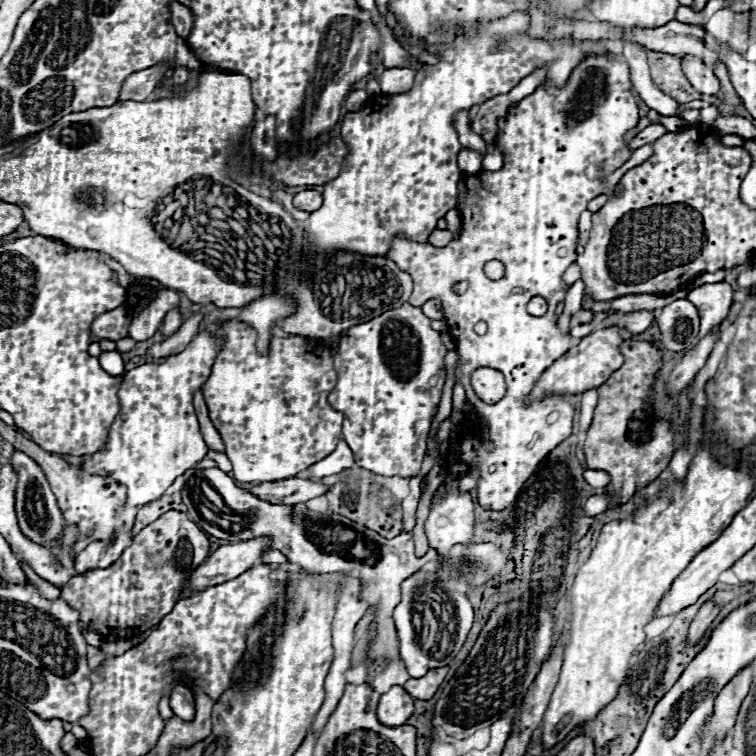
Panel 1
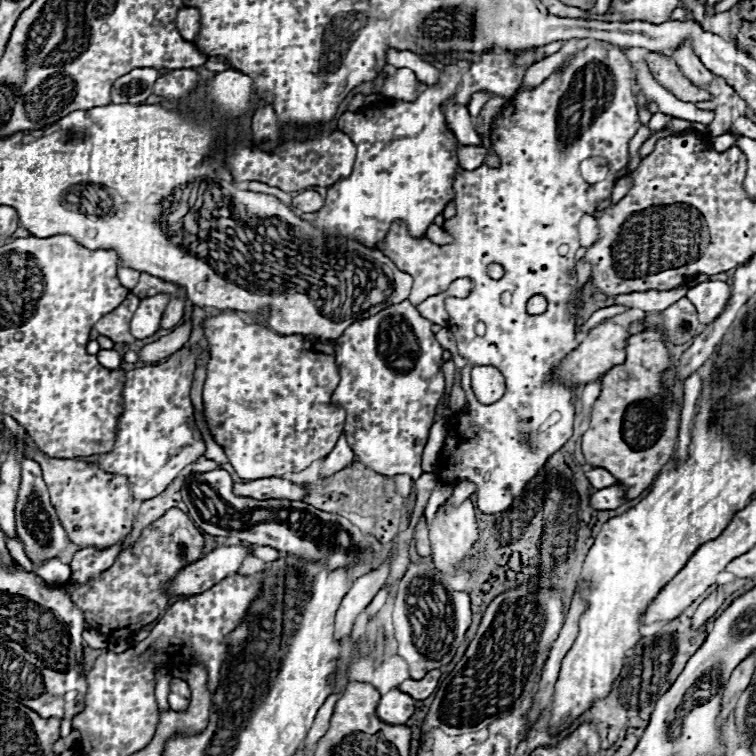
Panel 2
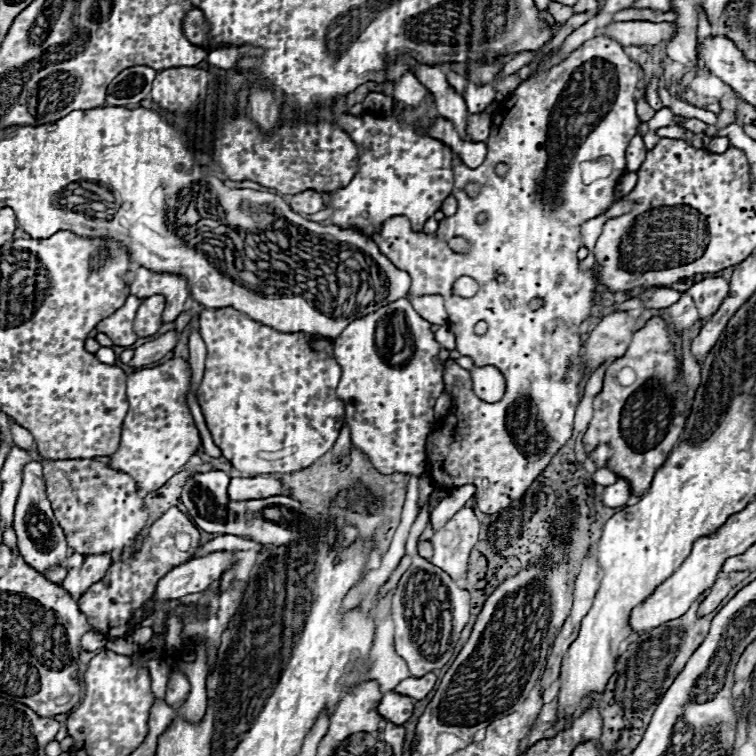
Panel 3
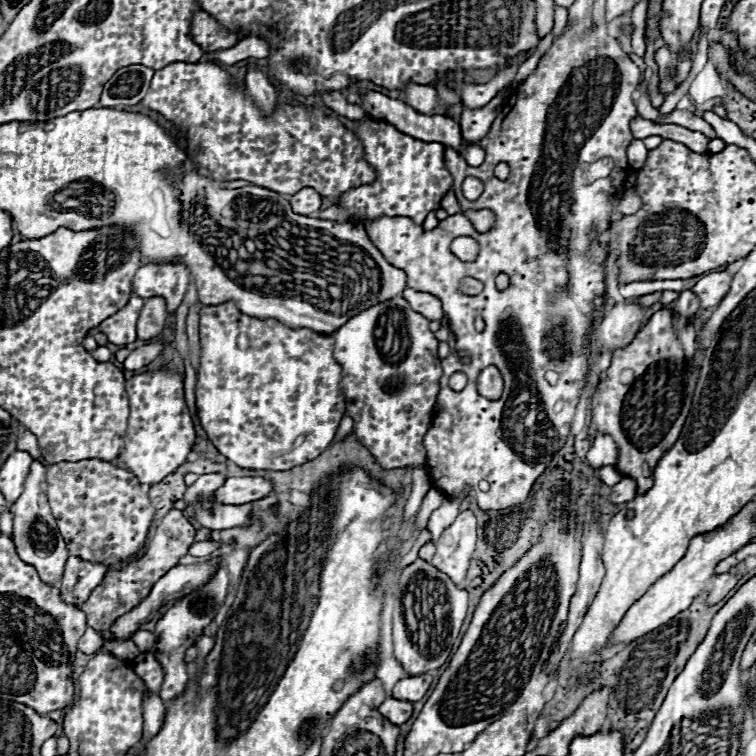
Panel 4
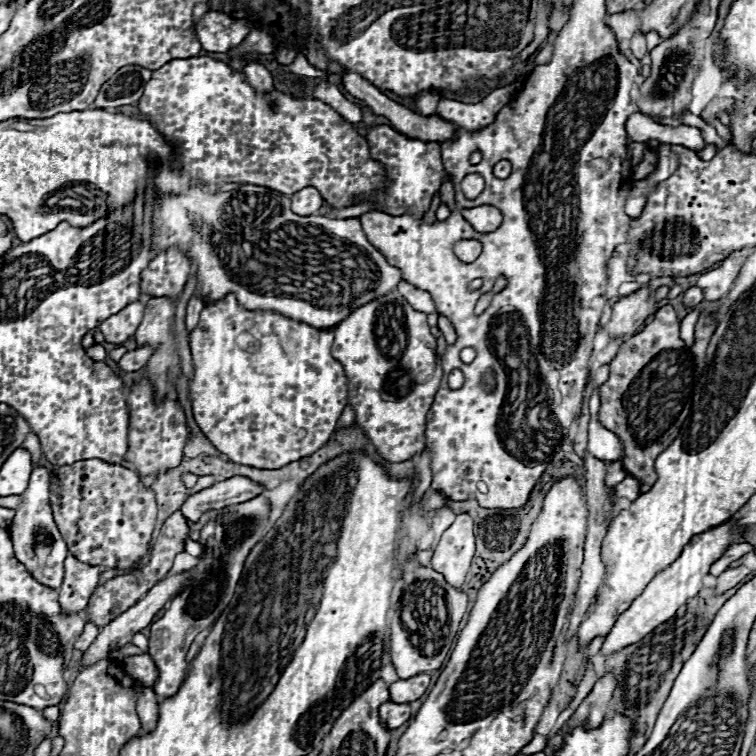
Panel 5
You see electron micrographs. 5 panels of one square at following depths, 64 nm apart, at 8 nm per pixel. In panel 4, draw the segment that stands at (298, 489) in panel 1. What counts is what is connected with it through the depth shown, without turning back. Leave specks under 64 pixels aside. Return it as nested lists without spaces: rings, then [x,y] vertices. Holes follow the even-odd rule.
[[[244,476],[244,478],[228,478],[224,486],[216,492],[216,498],[224,504],[246,504],[268,496],[274,490],[272,482],[260,476]]]

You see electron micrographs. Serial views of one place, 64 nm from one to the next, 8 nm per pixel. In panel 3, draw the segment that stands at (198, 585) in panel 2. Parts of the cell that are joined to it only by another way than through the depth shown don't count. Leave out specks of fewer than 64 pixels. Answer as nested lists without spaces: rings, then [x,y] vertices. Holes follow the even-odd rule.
[[[218,550],[202,558],[192,558],[174,570],[170,570],[156,588],[154,600],[150,604],[162,604],[164,600],[178,600],[186,594],[204,592],[210,584],[218,582],[220,576],[236,564],[232,550]]]

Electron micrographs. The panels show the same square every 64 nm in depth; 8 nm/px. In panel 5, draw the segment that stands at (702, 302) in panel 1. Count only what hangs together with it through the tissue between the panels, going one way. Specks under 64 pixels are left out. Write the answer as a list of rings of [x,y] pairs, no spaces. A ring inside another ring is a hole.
[[[750,250],[734,252],[718,268],[712,268],[712,270],[708,270],[700,276],[696,286],[704,292],[706,302],[716,302],[716,300],[720,300],[722,296],[726,296],[730,292],[732,282],[736,280],[736,276],[740,272],[740,266],[744,264],[748,254],[750,254]]]

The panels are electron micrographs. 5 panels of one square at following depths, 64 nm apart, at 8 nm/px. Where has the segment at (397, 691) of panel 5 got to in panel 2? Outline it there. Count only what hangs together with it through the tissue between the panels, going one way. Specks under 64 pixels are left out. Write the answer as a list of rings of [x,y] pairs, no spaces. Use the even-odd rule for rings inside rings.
[[[430,670],[422,680],[406,680],[398,688],[402,692],[408,692],[414,700],[426,700],[438,686],[442,676],[442,670]]]

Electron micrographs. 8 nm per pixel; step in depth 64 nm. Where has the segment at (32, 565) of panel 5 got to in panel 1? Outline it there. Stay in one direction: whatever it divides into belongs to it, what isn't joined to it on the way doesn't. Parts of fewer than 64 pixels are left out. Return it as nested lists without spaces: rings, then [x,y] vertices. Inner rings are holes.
[[[14,450],[8,456],[8,464],[14,468],[14,472],[18,474],[18,484],[16,484],[16,514],[18,514],[18,524],[20,530],[24,532],[24,536],[28,536],[32,542],[42,544],[42,546],[50,546],[52,542],[56,542],[60,538],[60,530],[62,530],[62,512],[56,504],[56,496],[50,490],[50,484],[46,480],[44,470],[40,468],[40,464],[36,464],[30,456],[26,456],[20,450]]]

